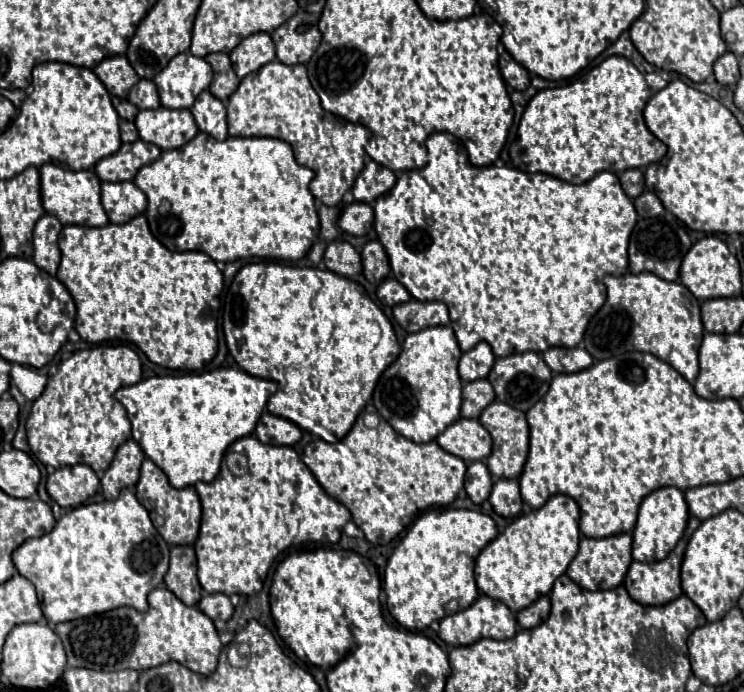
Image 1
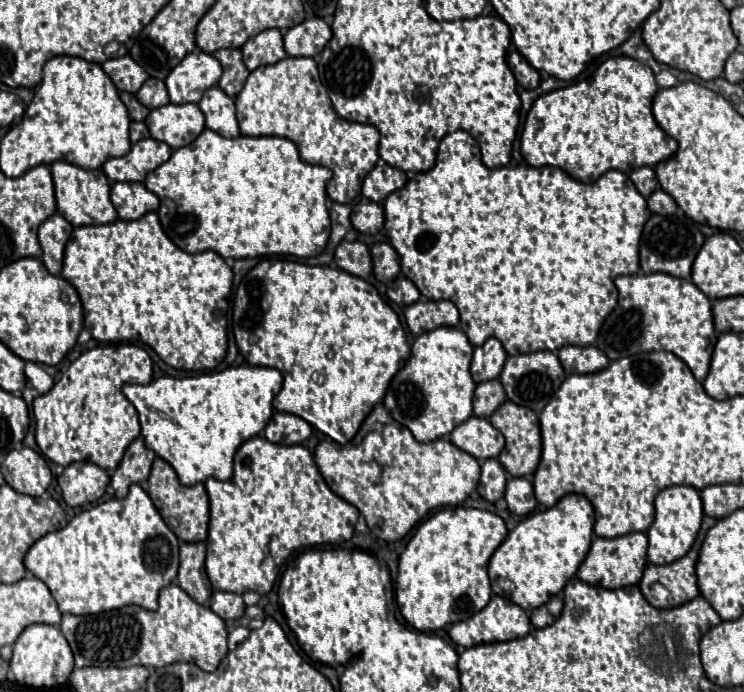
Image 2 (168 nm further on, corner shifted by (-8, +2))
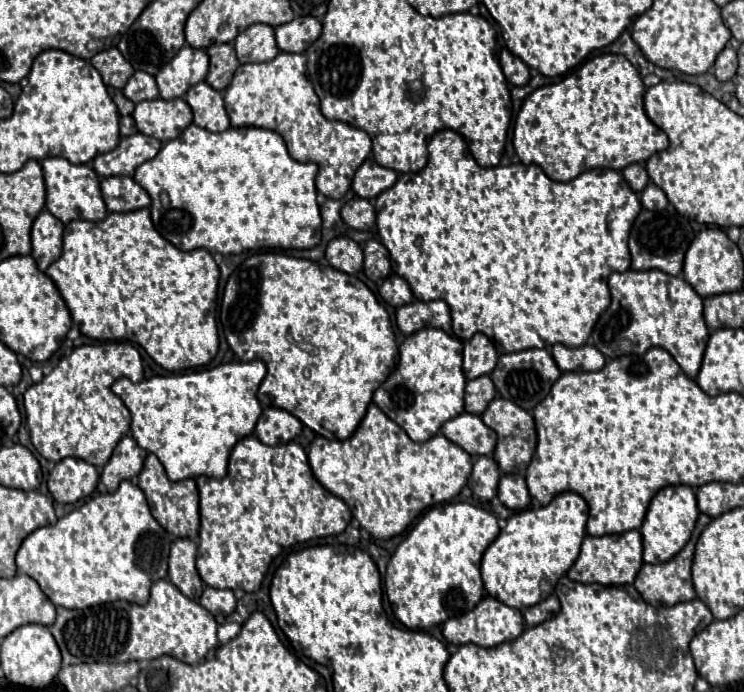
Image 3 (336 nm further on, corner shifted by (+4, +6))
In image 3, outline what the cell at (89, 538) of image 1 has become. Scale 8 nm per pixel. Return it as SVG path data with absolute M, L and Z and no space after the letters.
M122 481L114 493L96 495L82 507L58 519L58 523L32 531L16 553L16 565L40 585L56 607L86 609L118 599L144 605L150 597L152 583L164 579L168 573L168 551L170 535L152 517L142 489L132 481Z

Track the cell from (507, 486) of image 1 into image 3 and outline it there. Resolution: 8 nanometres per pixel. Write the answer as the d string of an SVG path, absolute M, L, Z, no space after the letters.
M502 475L498 485L498 499L514 511L522 511L530 505L530 493L526 489L526 481L520 475Z

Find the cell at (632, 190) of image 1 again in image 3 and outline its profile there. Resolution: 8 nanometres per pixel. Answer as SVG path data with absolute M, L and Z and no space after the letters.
M632 163L632 165L628 165L622 171L622 175L628 181L630 189L636 191L636 193L640 193L646 187L646 183L648 183L648 173L646 173L646 165L644 163Z

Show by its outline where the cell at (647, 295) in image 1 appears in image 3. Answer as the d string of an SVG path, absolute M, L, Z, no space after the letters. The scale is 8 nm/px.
M658 269L612 273L608 277L612 303L592 331L592 345L606 357L644 355L650 347L666 349L682 371L696 379L710 331L702 317L702 297L682 279Z

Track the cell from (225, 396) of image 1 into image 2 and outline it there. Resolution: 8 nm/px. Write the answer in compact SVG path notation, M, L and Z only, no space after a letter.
M228 367L218 373L194 377L160 377L148 385L124 385L122 393L140 415L148 449L168 461L182 485L204 483L208 477L226 481L232 477L236 449L264 431L272 417L272 399L282 389L278 369Z

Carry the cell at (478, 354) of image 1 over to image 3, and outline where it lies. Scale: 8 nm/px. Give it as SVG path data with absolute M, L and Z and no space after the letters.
M476 333L472 339L464 343L462 369L464 369L466 379L476 379L476 377L492 373L492 369L496 367L496 359L498 359L498 353L492 341L484 337L482 333Z

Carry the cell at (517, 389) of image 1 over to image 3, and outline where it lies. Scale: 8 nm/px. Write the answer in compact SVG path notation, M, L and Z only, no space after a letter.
M524 349L524 351L516 351L516 353L502 353L498 357L496 369L490 373L490 377L496 385L496 391L504 399L514 401L516 405L520 405L526 411L532 411L548 395L548 389L556 383L560 373L562 371L558 369L558 365L552 359L548 349Z

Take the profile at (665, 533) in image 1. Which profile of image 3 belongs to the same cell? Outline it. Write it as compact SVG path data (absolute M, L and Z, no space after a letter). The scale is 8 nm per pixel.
M668 485L660 489L646 513L644 525L640 529L642 533L642 545L644 545L644 561L646 563L664 563L672 559L690 539L692 529L698 519L698 507L696 507L696 495L694 489L688 485Z

